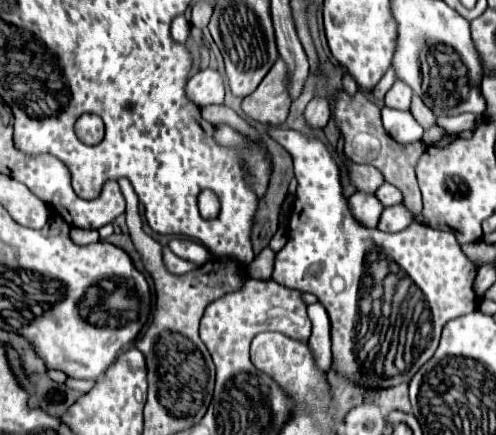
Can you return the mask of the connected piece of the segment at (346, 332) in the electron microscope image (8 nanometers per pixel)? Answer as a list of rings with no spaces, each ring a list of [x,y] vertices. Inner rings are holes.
[[[269,129],[269,135],[273,135],[273,139],[293,157],[299,183],[289,223],[289,239],[275,257],[273,279],[285,287],[319,297],[331,319],[333,359],[339,373],[377,389],[411,381],[419,367],[433,357],[443,325],[449,319],[477,309],[479,299],[473,293],[473,279],[477,273],[475,265],[465,257],[451,231],[439,231],[419,223],[413,223],[399,233],[383,233],[377,227],[365,227],[351,213],[349,201],[343,193],[341,167],[323,139],[291,129]],[[383,279],[395,279],[395,287],[387,289]]]

